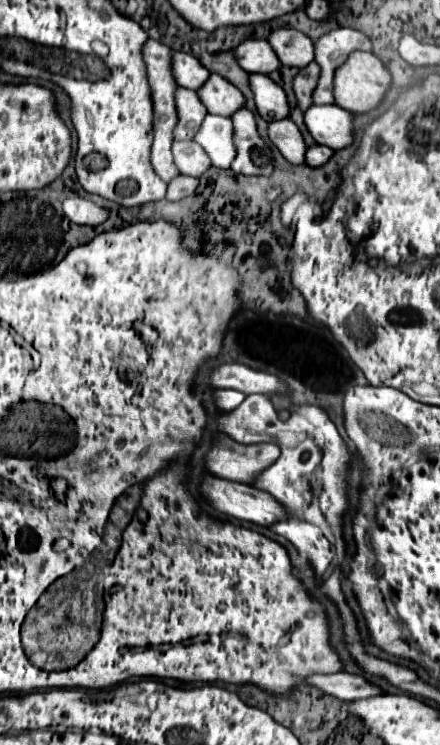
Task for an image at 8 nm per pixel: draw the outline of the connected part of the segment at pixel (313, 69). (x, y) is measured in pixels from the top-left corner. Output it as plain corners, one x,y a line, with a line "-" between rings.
310,63
294,79
294,93
302,111
306,111
312,105
312,89
316,89
318,75
320,75
320,67
316,63

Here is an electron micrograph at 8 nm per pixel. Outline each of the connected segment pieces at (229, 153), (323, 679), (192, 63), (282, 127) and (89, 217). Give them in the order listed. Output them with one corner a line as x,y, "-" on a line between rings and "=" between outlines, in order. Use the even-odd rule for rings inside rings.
208,115
194,137
198,145
204,147
214,167
230,169
232,157
236,157
236,147
232,145
232,119
220,115
=
336,673
336,675
312,675
306,679
308,685
318,687
342,701
356,701
356,699
368,699
382,695
382,689
372,685
362,675
352,673
=
174,53
172,59
174,59
172,61
174,77
180,87
196,91
210,77
208,69
204,69
204,65
200,65
200,61
188,53
=
282,119
274,121
268,127
270,141
280,149
280,153
292,163
292,165
302,165
304,163
304,153
306,153
306,143
292,119
=
72,197
72,199
66,199
64,201
64,213
70,221
78,223
78,225
100,225
108,219
110,211
104,209
104,207
98,207
96,203
88,201
88,199
82,199
82,197

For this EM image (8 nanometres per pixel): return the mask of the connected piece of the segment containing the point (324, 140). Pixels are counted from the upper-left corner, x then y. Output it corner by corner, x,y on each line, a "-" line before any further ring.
312,105
304,113
304,123
316,143
334,151
354,143
354,115
338,105

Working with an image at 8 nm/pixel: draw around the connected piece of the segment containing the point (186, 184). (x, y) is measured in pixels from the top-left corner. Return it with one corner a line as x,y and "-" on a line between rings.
178,175
176,179
172,179
168,183
168,193
166,193
166,199
168,201
180,201
188,195
192,195
196,189
198,189
200,181
194,179
194,177
188,177
188,175

